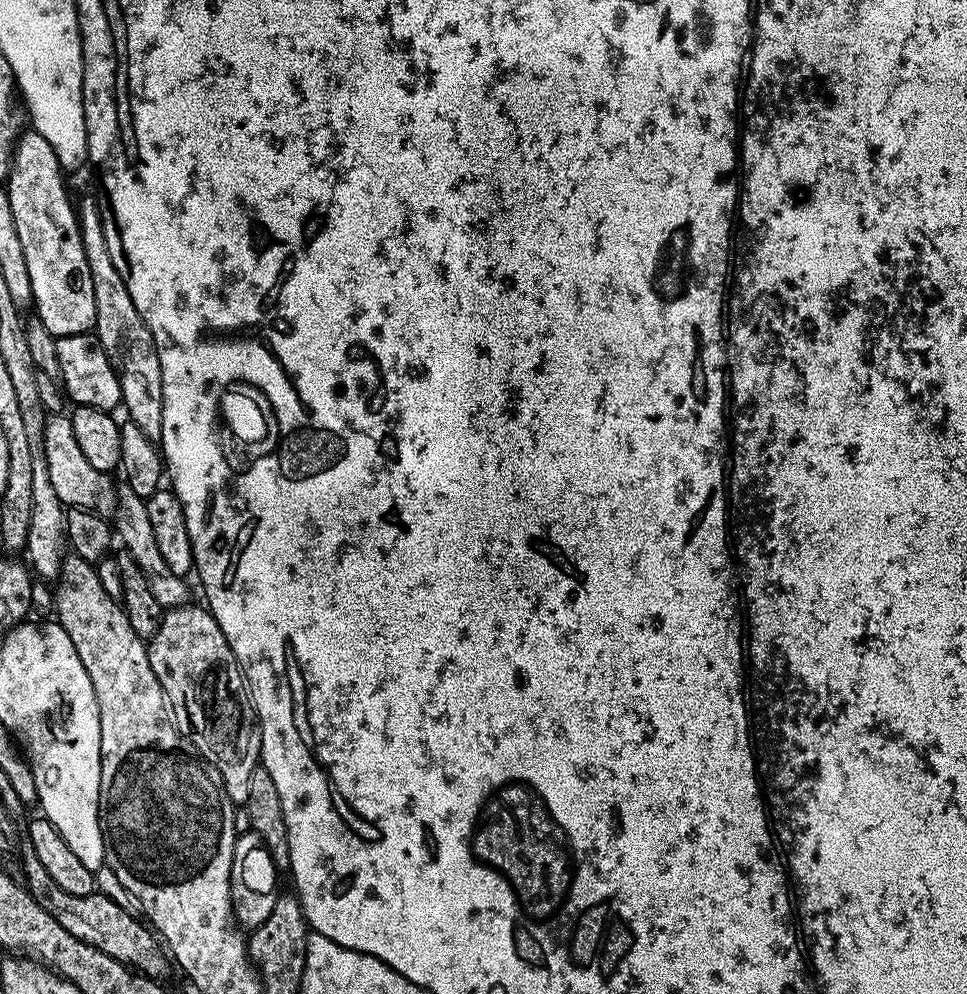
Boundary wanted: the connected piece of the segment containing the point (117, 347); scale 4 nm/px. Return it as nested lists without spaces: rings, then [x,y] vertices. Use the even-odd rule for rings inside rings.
[[[88,196],[78,204],[78,219],[80,222],[80,237],[86,254],[86,262],[90,270],[90,282],[94,282],[94,310],[96,311],[96,322],[94,325],[95,339],[100,341],[100,348],[106,354],[106,358],[112,367],[116,369],[116,376],[120,380],[120,398],[123,411],[128,411],[127,419],[146,438],[159,441],[162,434],[162,362],[158,358],[158,350],[142,314],[138,314],[138,306],[134,306],[134,298],[130,298],[128,281],[125,273],[118,266],[114,266],[114,258],[110,258],[110,246],[106,242],[104,233],[104,216],[102,208],[96,205],[96,200]]]

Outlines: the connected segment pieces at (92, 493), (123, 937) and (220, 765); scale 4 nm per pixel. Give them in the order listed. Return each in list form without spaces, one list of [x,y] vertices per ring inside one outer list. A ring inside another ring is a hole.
[[[52,414],[45,419],[43,457],[46,468],[50,470],[50,486],[54,486],[54,494],[58,494],[61,504],[72,510],[94,512],[105,518],[115,513],[117,481],[107,472],[94,470],[94,466],[86,462],[74,438],[72,421],[67,415]]]
[[[26,838],[21,839],[18,845],[18,856],[24,859],[24,877],[22,877],[24,887],[28,889],[34,902],[38,902],[38,906],[45,908],[55,918],[58,926],[70,930],[74,938],[82,938],[90,946],[102,950],[102,954],[110,954],[110,958],[127,964],[129,968],[145,976],[164,978],[160,976],[167,974],[168,964],[170,968],[169,957],[162,951],[153,929],[143,919],[135,920],[129,909],[116,905],[110,898],[101,894],[79,896],[66,894],[66,890],[57,888],[50,874],[46,874],[46,866],[38,862],[34,846]]]
[[[192,607],[165,611],[158,634],[146,644],[150,666],[164,690],[175,723],[197,753],[220,771],[224,789],[233,805],[242,806],[248,801],[250,774],[254,774],[260,760],[260,734],[254,730],[250,715],[244,673],[218,622],[207,607]]]

